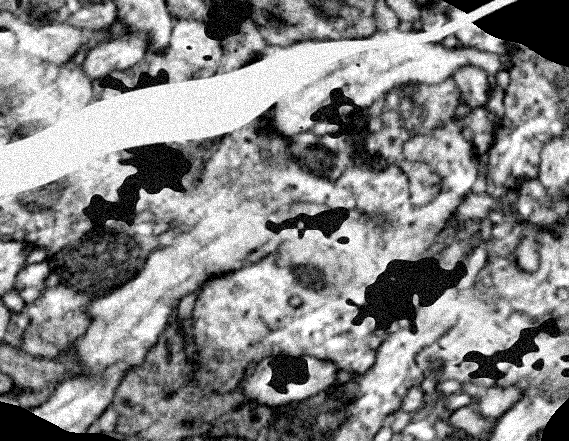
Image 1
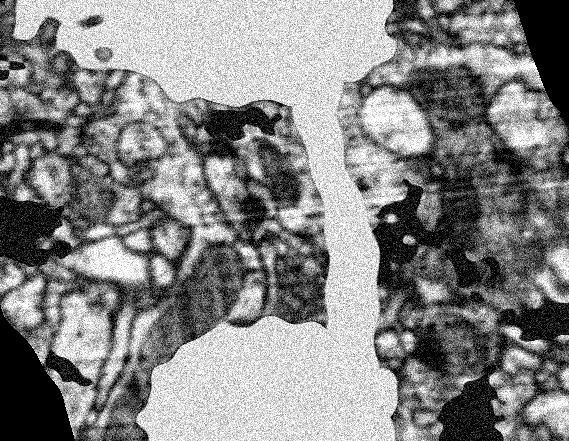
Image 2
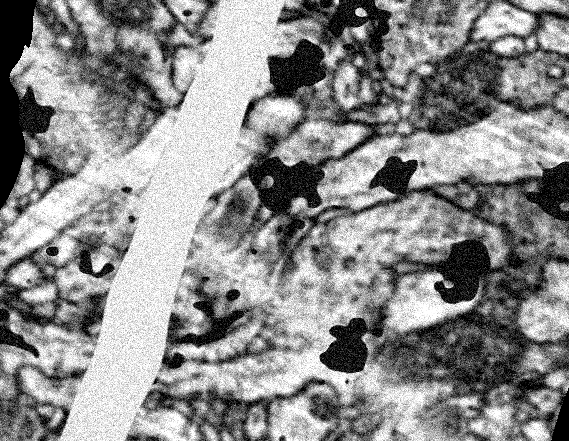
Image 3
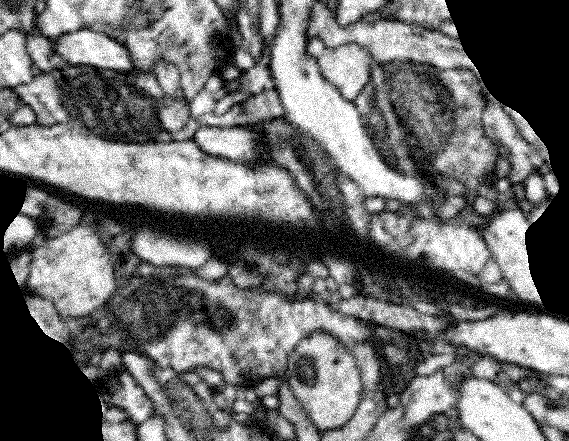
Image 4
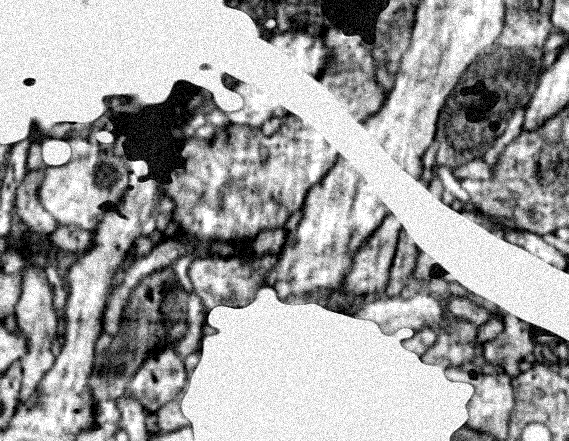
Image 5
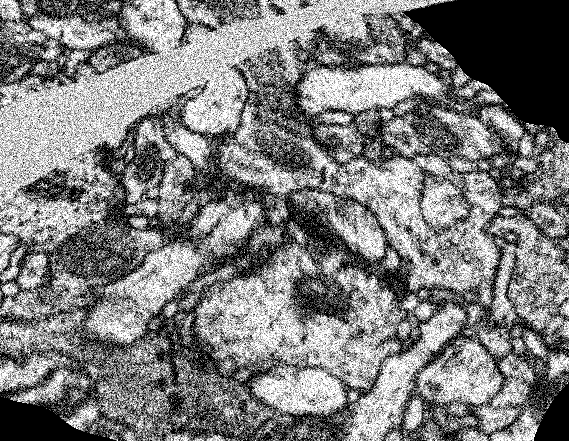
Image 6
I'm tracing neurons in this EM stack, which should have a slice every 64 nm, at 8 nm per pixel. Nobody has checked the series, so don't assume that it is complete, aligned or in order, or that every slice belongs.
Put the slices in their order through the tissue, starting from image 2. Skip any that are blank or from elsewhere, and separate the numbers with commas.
2, 6, 1, 3, 5, 4

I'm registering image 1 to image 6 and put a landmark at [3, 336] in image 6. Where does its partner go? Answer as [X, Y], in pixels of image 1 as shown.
[15, 360]

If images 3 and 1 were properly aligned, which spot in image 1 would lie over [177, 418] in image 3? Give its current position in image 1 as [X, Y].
[517, 248]

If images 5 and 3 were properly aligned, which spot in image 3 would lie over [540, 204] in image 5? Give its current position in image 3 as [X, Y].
[400, 10]

